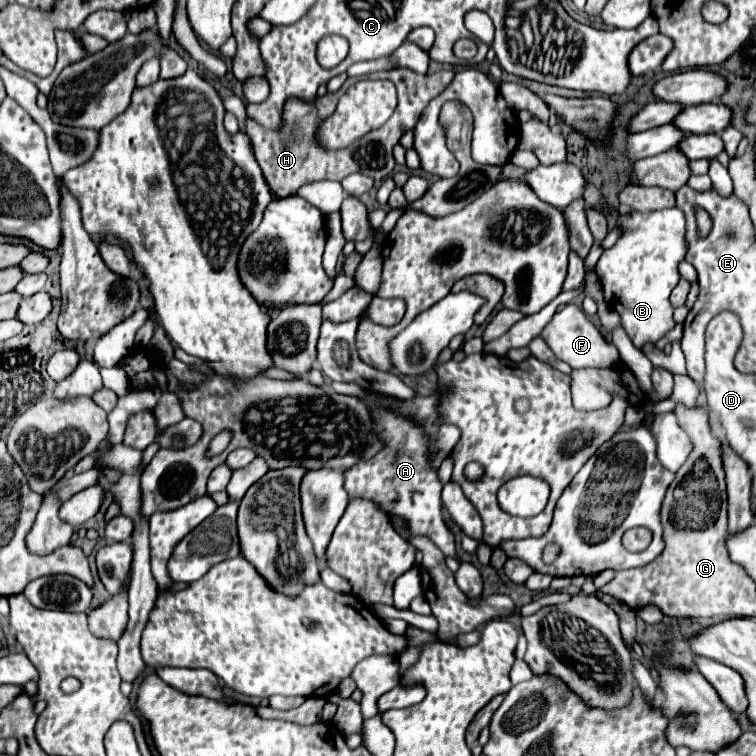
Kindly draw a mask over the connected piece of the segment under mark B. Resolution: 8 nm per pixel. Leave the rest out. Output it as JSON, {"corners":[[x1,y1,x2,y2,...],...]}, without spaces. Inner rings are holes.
{"corners":[[662,209,652,213,632,211,624,215,622,223,628,229,614,247,606,249,598,259,594,271,602,283,606,303,620,315,622,327,632,339,634,347,642,349,646,343,656,343,674,329,672,305,668,301,672,289,680,281,678,263,684,259,686,217,680,209]]}

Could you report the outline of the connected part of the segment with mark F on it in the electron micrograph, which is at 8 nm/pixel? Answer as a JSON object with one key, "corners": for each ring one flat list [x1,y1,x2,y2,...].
{"corners":[[568,303,562,311,558,311,552,321,542,329,542,339,546,345,554,351,554,355,562,361,566,361,572,369,584,369,584,367,602,367,602,369,612,369,618,365,618,349,608,343,602,333,592,325,590,317,576,305]]}

